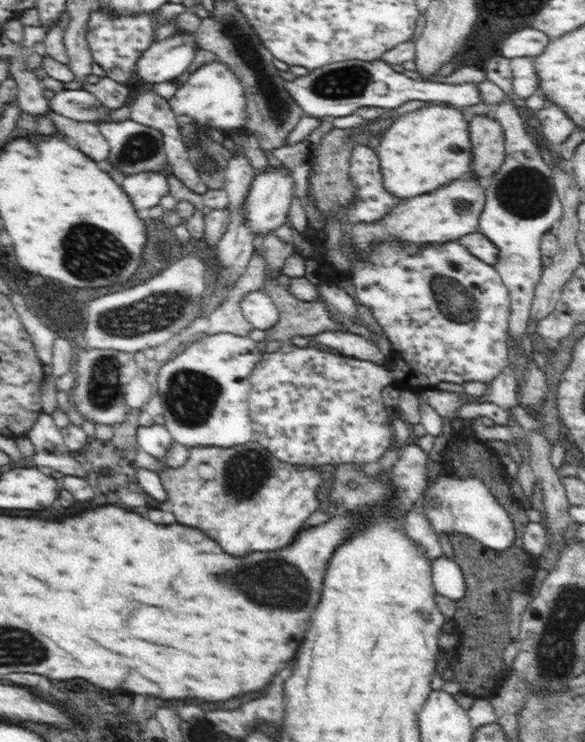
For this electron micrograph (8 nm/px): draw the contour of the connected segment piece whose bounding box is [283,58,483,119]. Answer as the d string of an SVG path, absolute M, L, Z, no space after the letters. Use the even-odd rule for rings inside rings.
M381 58L372 62L348 60L335 62L315 68L305 76L292 81L284 81L285 88L294 102L301 106L306 117L323 119L324 117L348 116L362 107L398 108L410 100L424 100L429 103L449 103L454 107L468 107L483 102L478 84L444 84L429 80L414 80L394 71L390 64Z

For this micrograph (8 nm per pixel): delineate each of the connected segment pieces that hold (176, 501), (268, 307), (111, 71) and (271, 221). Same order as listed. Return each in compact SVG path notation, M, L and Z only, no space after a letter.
M254 440L233 447L192 447L184 465L166 467L159 472L160 480L168 493L167 501L176 522L200 529L215 540L224 552L232 556L250 553L267 553L291 545L296 535L304 528L306 519L321 510L316 492L324 479L311 467L298 466L279 461L270 451Z
M265 291L247 292L240 301L242 314L253 328L267 331L279 321L279 310Z
M95 8L88 14L86 39L92 51L93 62L106 72L106 77L126 86L135 79L135 66L142 53L150 48L152 31L158 26L154 19L155 12L148 14L111 14Z
M285 167L260 173L250 185L244 202L244 219L254 235L268 235L286 225L294 194L291 170Z

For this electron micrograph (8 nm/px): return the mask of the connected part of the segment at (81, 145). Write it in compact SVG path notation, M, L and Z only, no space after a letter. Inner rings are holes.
M49 110L51 120L64 139L80 149L86 156L104 163L109 155L110 145L100 132L98 124L102 122L78 122Z

